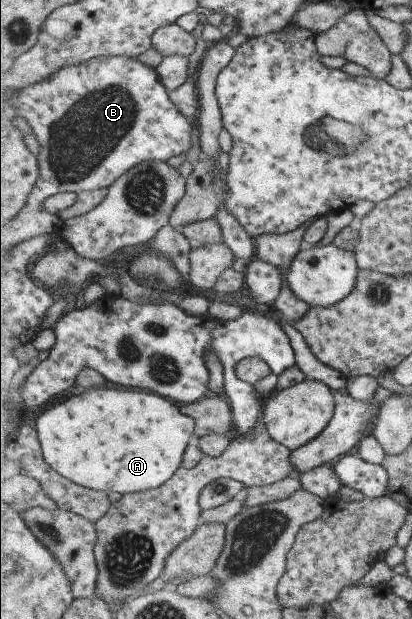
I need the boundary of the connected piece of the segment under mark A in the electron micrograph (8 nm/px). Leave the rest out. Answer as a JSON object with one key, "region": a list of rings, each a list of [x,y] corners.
{"region":[[[89,387],[86,393],[56,403],[37,417],[36,429],[45,460],[58,473],[87,488],[110,493],[117,491],[122,495],[159,488],[181,467],[185,451],[194,441],[196,421],[184,415],[170,398],[157,393],[132,391],[124,387],[98,387]]]}

